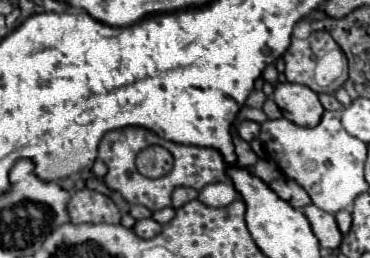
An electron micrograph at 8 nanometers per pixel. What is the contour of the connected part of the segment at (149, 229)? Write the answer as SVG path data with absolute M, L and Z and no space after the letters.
M139 219L135 225L133 225L133 231L141 237L141 239L151 239L155 237L159 231L161 231L161 225L153 219Z

